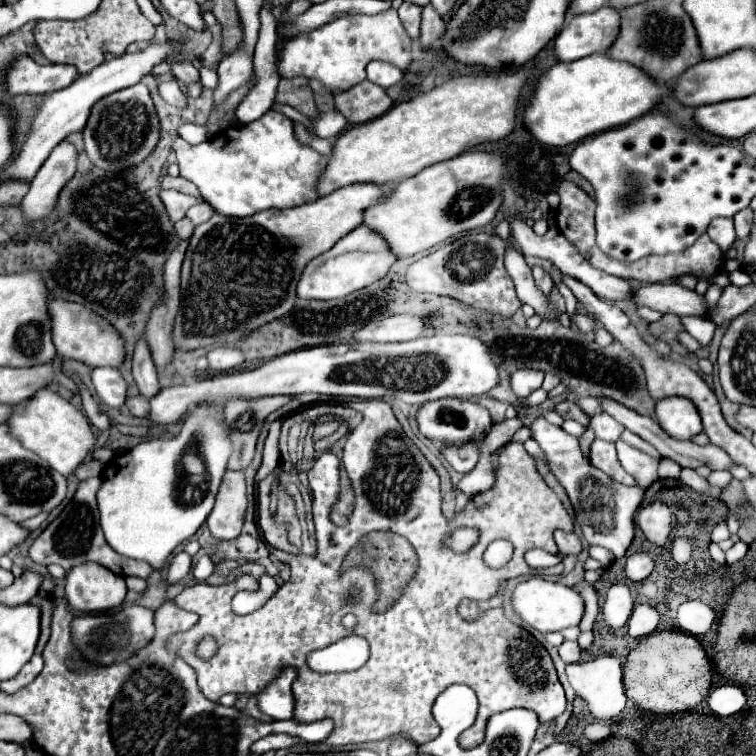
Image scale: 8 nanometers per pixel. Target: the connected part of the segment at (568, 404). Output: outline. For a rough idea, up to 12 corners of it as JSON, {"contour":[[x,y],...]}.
{"contour":[[573,401],[553,407],[563,419],[589,425],[589,417]]}

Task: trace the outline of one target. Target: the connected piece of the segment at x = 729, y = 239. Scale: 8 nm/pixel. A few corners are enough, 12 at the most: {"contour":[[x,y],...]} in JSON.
{"contour":[[713,219],[707,235],[725,253],[735,243],[731,219]]}

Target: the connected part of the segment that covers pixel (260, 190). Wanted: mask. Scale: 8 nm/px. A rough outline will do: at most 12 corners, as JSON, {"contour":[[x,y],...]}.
{"contour":[[271,109],[173,151],[217,213],[319,197],[327,159]]}

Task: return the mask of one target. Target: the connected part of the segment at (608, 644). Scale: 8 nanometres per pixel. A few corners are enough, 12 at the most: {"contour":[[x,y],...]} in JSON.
{"contour":[[596,632],[591,646],[582,650],[581,662],[615,655],[624,663],[638,643],[624,636]]}

